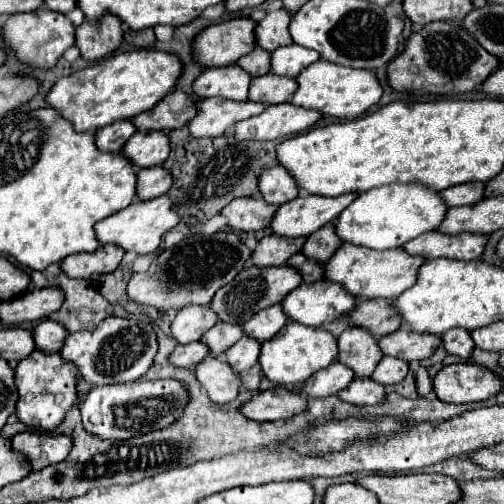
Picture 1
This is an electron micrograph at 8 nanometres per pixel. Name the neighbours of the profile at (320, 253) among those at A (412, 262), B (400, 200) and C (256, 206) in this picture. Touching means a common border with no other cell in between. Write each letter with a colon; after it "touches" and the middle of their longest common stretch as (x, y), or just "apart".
A: touches (333, 254)
B: touches (335, 233)
C: apart

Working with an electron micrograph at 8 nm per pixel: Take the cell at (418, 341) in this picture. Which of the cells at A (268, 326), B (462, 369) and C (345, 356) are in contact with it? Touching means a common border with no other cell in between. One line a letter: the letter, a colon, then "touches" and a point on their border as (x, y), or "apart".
A: apart
B: apart
C: touches (379, 347)

